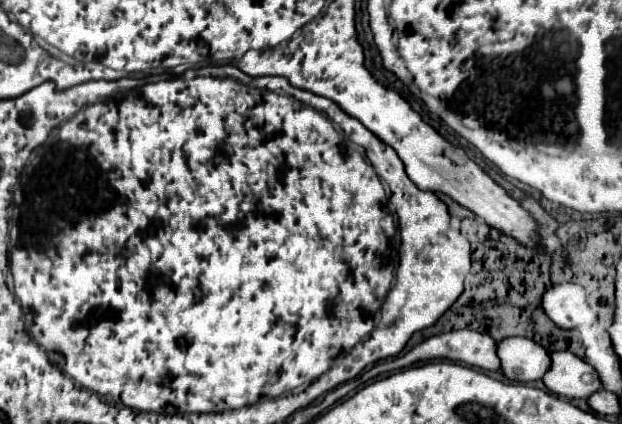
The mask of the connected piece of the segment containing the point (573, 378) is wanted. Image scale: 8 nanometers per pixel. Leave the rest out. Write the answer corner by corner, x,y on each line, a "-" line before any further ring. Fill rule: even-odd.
556,351
550,357
552,367
544,375
544,383
552,393
570,399
584,399
602,389
596,369
574,353

